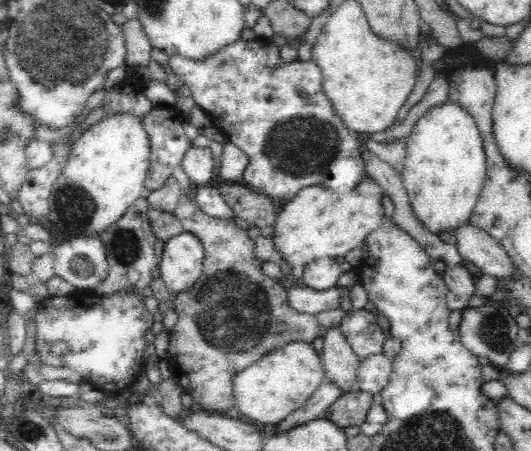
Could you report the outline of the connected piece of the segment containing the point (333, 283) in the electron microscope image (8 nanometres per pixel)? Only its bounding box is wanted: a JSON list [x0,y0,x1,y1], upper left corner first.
[301,257,342,291]

